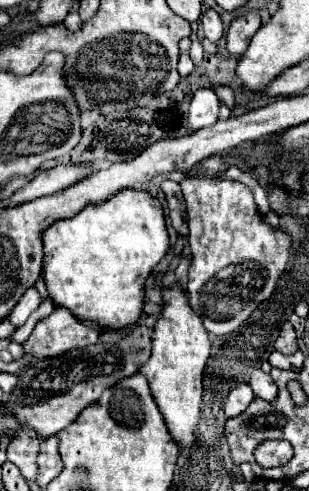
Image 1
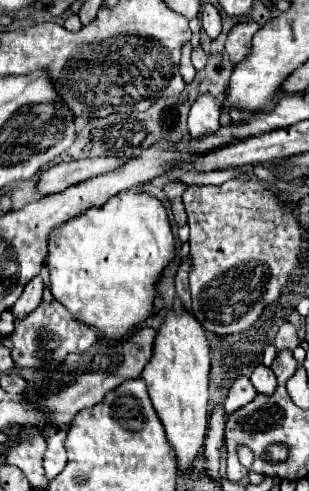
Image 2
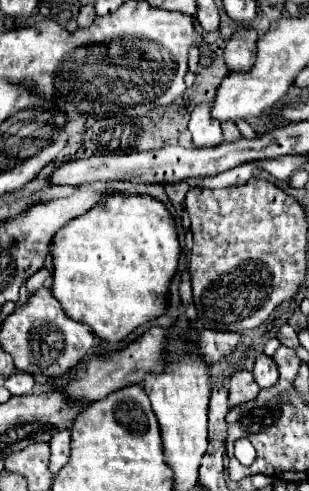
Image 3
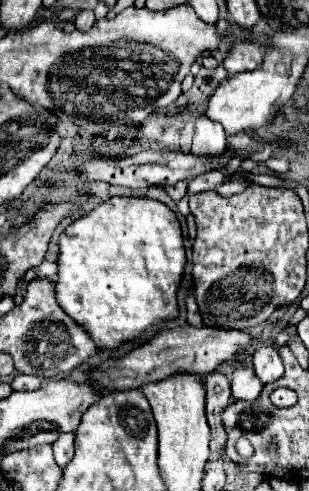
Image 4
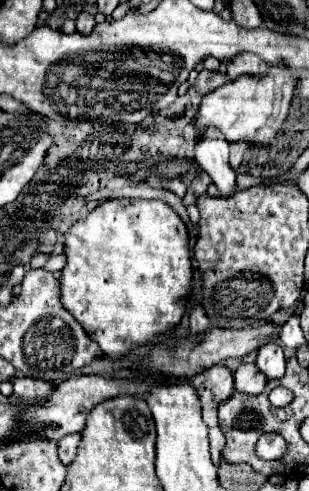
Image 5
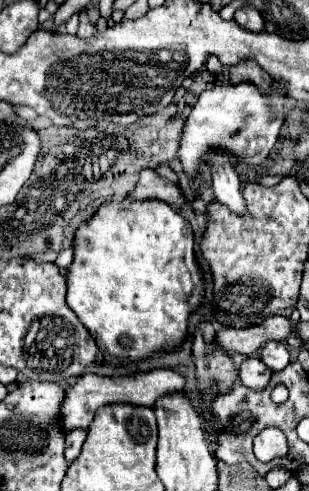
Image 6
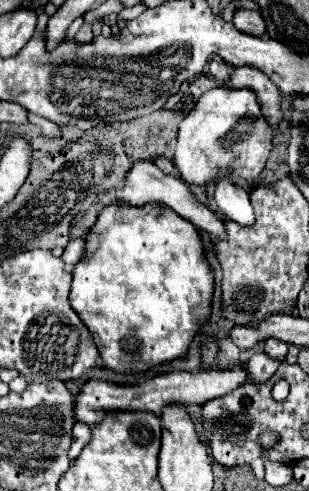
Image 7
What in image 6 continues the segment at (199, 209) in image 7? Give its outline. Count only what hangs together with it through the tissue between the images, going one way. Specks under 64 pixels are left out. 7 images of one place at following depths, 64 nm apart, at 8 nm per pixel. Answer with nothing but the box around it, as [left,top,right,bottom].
[128,170,188,210]

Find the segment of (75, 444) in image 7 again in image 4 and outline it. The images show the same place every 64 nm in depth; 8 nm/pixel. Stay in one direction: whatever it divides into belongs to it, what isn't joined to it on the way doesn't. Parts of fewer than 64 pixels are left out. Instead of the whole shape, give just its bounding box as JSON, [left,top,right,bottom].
[54,434,74,468]

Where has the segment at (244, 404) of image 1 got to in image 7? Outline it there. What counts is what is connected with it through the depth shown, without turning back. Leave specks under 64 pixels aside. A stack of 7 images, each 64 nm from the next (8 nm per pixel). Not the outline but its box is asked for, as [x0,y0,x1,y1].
[246,352,278,384]

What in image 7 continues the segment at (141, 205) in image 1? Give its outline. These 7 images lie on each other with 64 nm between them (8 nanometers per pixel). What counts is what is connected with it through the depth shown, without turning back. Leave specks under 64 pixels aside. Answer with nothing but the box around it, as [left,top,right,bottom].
[70,202,214,374]

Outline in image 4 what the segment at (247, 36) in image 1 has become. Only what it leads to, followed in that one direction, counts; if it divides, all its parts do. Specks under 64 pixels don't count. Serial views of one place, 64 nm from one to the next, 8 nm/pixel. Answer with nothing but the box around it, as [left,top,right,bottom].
[224,38,262,76]

